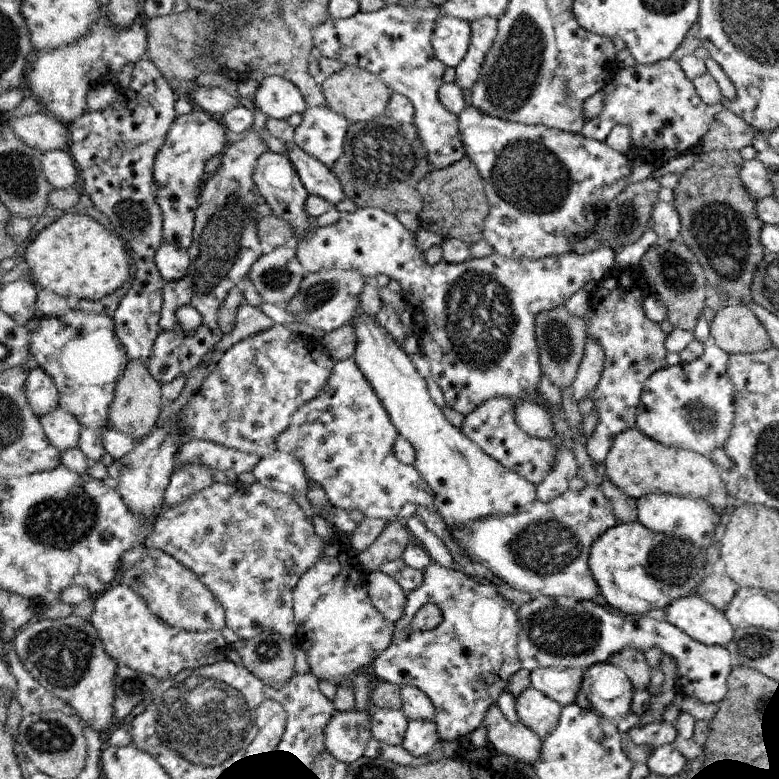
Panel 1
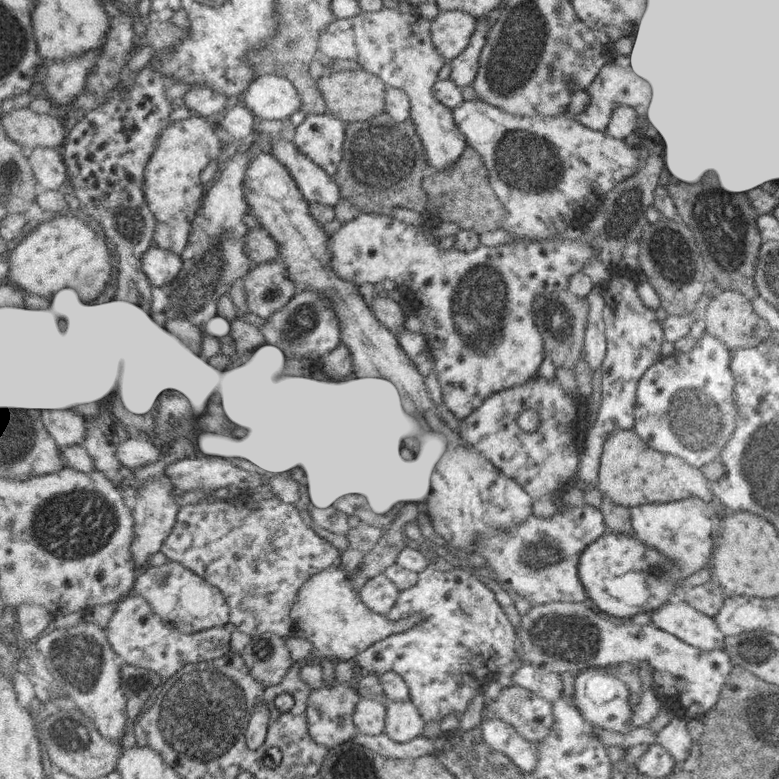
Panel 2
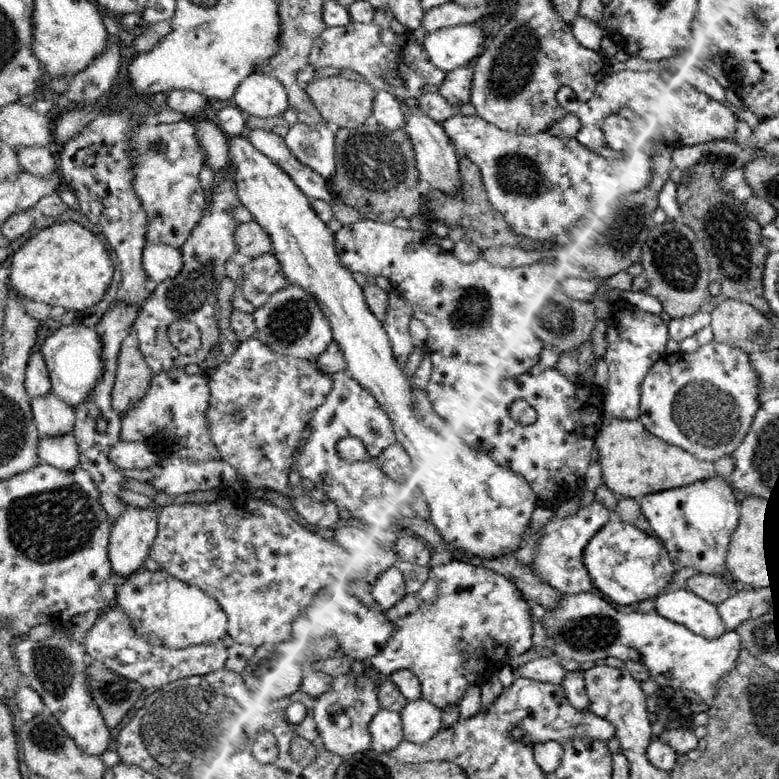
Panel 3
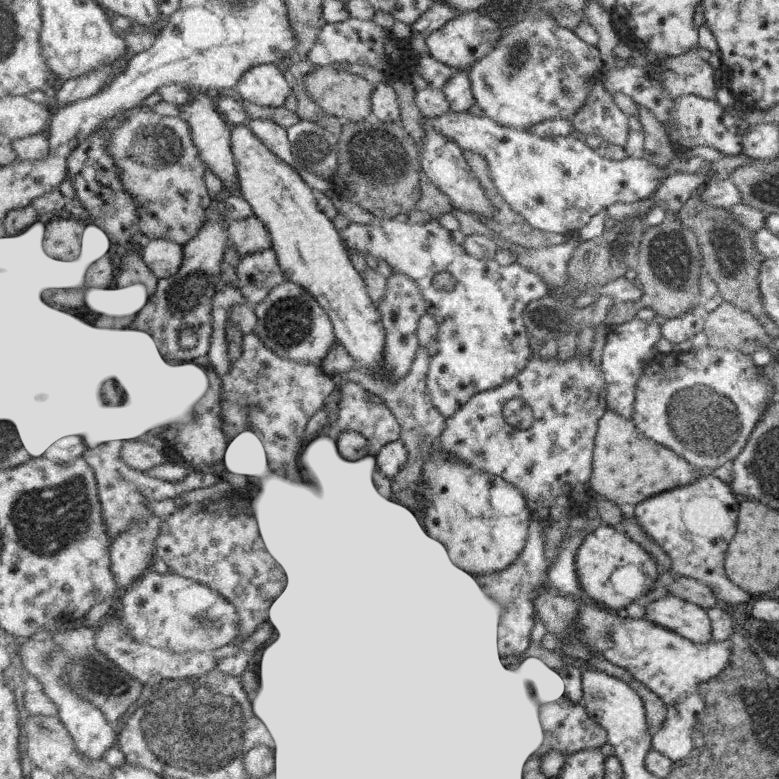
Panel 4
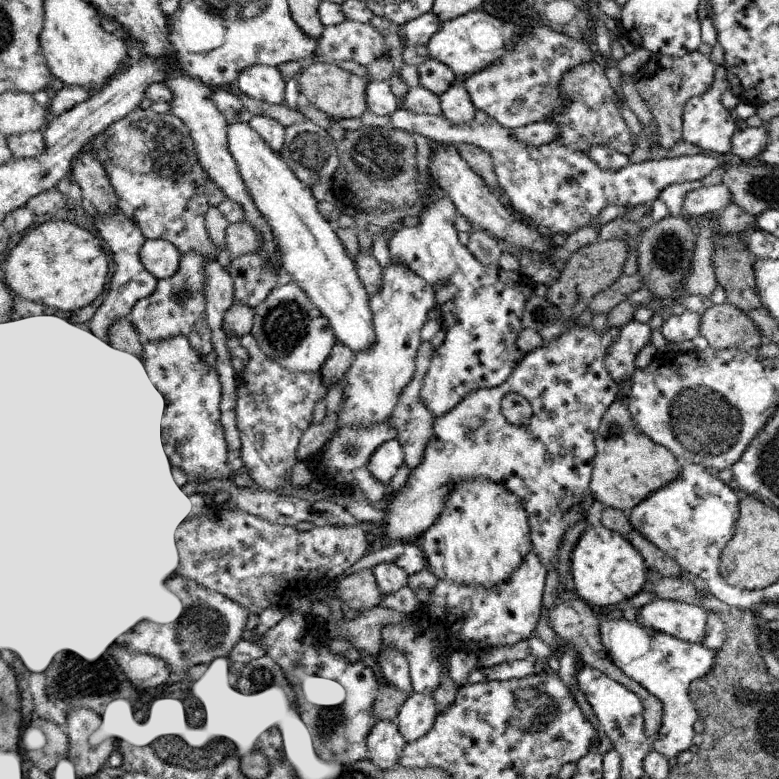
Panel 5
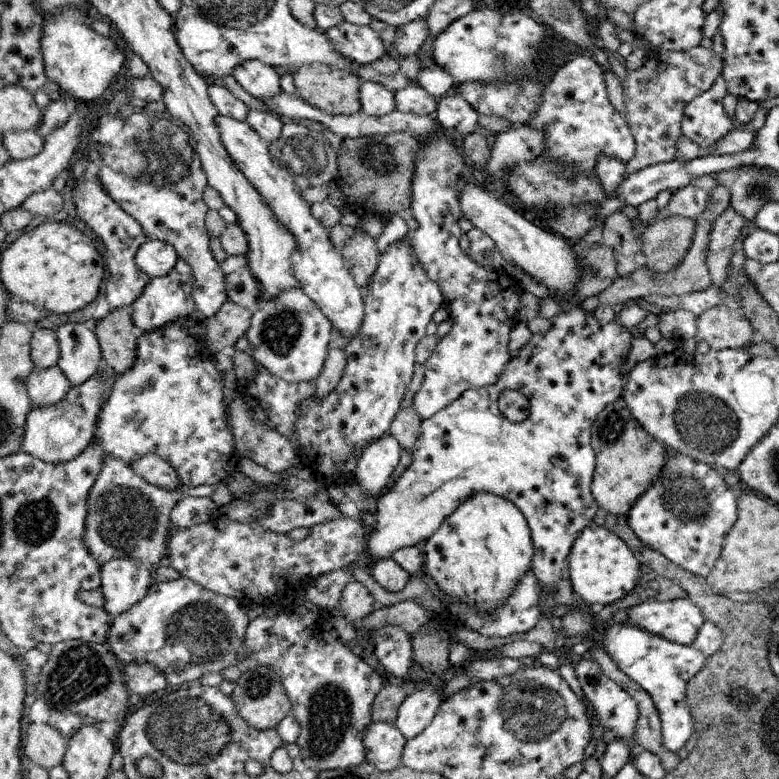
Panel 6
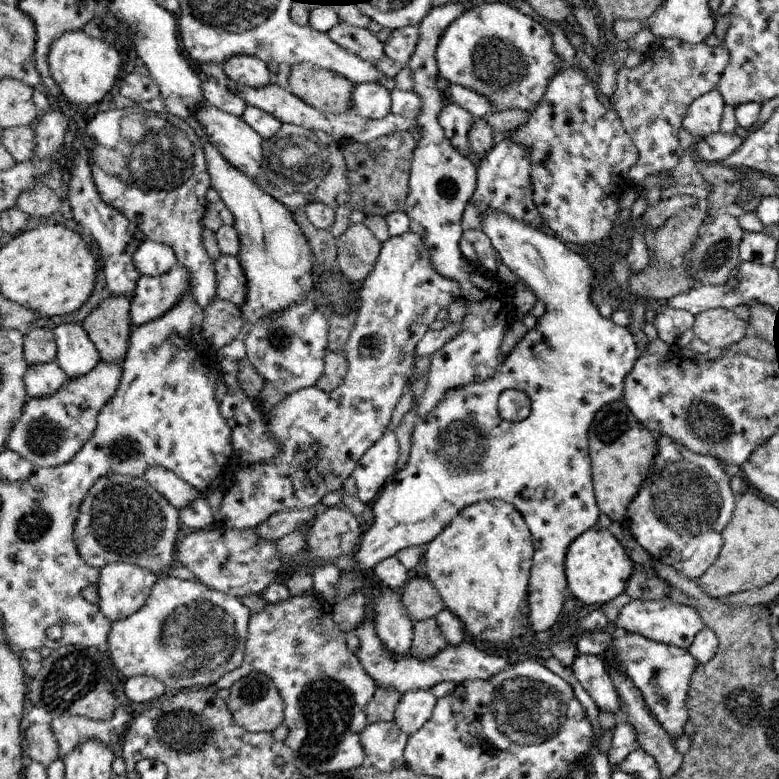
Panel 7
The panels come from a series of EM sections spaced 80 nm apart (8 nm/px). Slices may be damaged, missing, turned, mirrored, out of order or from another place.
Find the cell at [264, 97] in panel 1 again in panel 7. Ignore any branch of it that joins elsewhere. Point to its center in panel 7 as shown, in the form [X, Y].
[249, 71]

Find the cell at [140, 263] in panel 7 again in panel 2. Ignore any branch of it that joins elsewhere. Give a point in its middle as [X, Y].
[162, 265]

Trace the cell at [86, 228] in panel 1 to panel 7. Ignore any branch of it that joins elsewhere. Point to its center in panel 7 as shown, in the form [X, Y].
[52, 269]

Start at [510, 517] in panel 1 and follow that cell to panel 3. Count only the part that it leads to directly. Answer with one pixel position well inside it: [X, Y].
[559, 563]

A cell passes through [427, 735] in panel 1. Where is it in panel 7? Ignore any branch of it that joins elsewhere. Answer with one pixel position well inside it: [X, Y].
[414, 710]

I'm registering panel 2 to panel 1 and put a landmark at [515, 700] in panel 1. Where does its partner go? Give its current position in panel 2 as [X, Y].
[503, 699]

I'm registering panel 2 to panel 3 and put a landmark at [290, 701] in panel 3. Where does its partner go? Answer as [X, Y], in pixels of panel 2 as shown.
[278, 693]

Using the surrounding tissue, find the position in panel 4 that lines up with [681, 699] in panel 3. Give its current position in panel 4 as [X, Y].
[678, 704]

